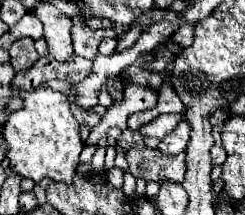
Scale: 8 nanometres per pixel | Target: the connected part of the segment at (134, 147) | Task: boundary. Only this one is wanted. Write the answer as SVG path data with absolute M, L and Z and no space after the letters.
M125 134L123 140L121 140L121 146L123 146L125 158L129 162L129 172L135 178L143 178L145 182L149 182L149 180L153 180L153 182L169 180L169 182L179 182L181 184L181 180L185 176L185 154L183 152L181 154L175 154L175 156L161 156L161 152L147 148L139 140L139 134Z

